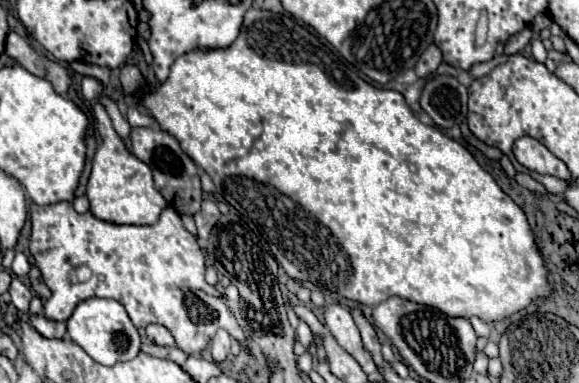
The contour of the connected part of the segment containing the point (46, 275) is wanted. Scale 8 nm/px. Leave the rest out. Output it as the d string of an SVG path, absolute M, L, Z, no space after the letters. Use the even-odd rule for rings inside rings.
M72 202L50 206L32 204L32 238L30 254L38 266L44 284L52 296L44 304L48 320L68 320L70 312L88 298L118 300L136 326L152 322L166 326L178 348L188 354L200 354L218 328L230 326L230 310L226 304L206 304L206 296L218 298L218 290L204 280L204 254L196 238L186 232L178 212L164 208L152 226L116 226L94 218L90 212L78 214ZM88 266L92 276L88 282L76 278L76 268Z

